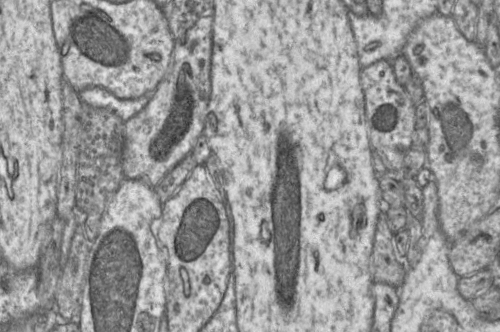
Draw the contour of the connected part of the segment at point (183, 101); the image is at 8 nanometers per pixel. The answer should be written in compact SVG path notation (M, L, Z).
M212 16L200 17L182 40L175 41L168 71L155 89L152 99L139 113L124 123L122 168L125 178L141 180L150 187L156 187L172 168L190 155L204 131L211 96L212 47Z

